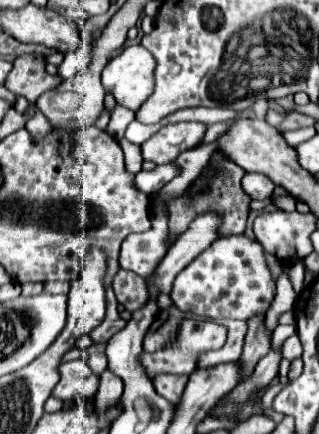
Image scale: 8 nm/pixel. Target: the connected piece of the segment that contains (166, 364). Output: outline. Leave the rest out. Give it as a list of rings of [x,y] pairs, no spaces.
[[[184,320],[176,340],[164,352],[142,352],[140,362],[146,374],[154,378],[158,372],[192,374],[196,356],[206,350],[216,350],[226,342],[226,328],[210,320]]]

